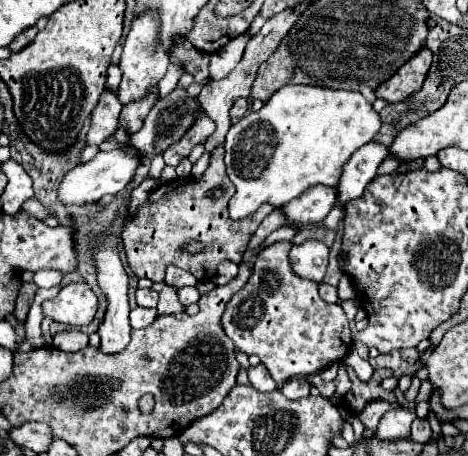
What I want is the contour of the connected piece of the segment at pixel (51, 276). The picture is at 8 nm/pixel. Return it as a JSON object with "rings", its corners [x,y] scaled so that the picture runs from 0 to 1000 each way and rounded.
{"rings":[[[88,592],[73,601],[71,612],[83,632],[105,634],[128,623],[132,599],[118,592]]]}

